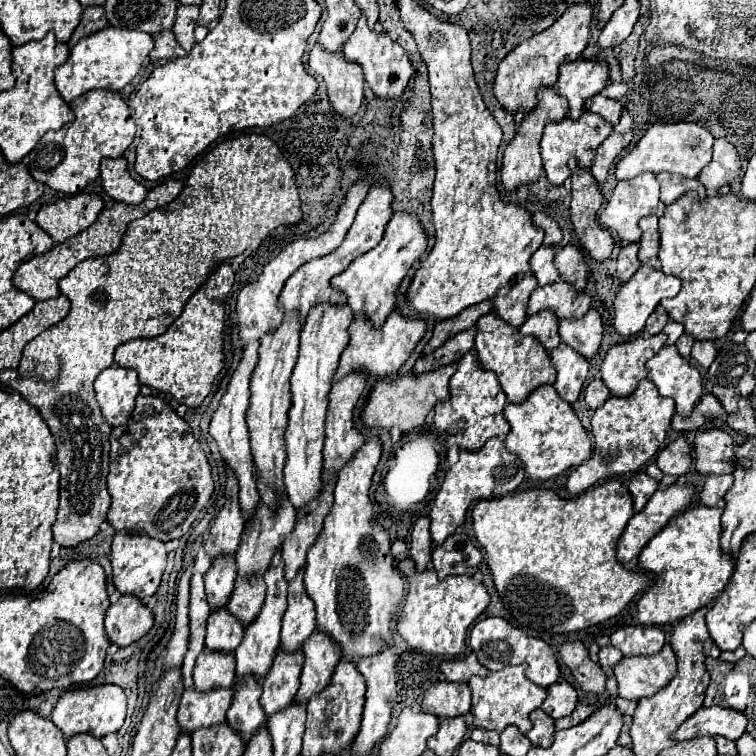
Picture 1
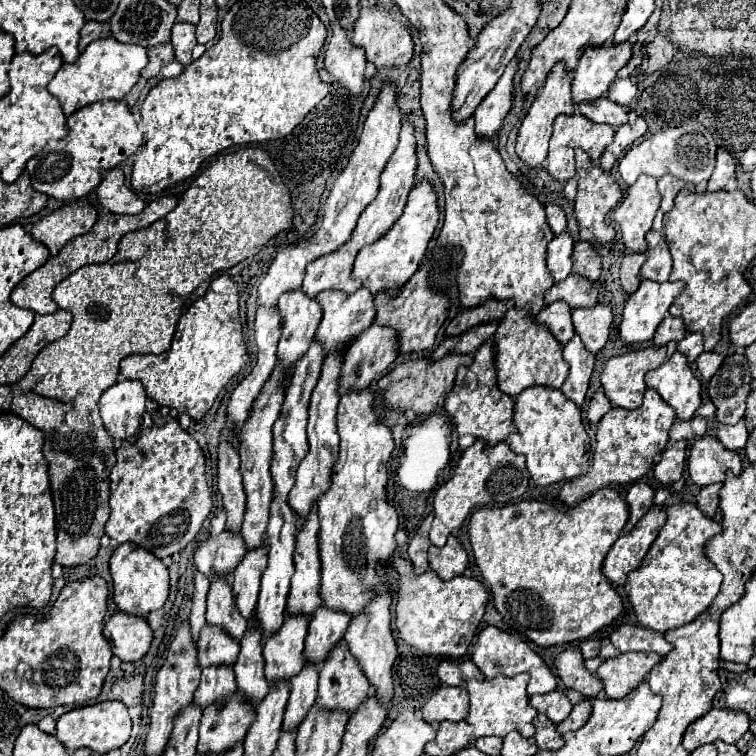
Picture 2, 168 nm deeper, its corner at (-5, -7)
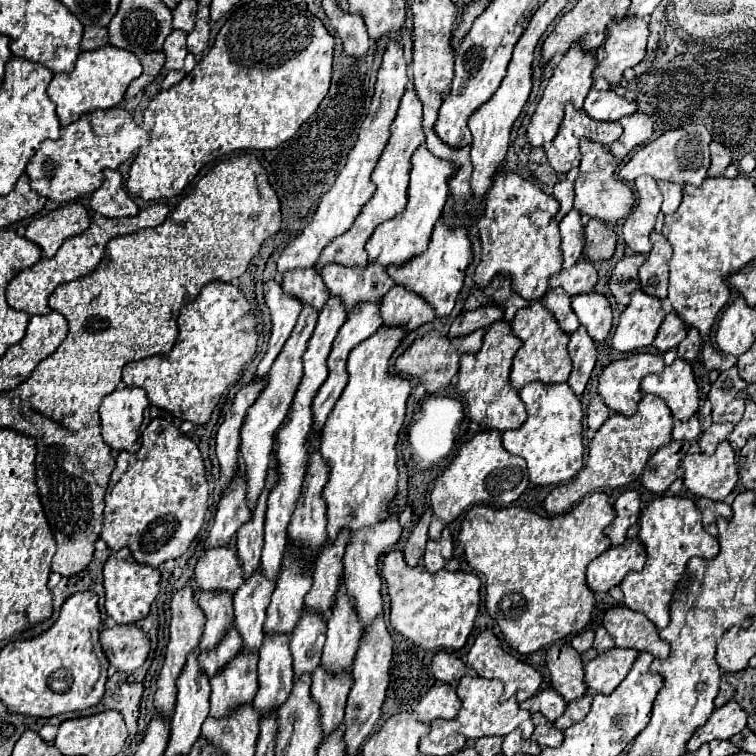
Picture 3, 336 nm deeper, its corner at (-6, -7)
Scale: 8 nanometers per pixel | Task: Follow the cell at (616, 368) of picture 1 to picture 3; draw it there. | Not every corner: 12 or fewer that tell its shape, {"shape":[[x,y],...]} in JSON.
{"shape":[[659,354],[611,362],[597,392],[613,412],[633,416],[639,384],[663,372]]}

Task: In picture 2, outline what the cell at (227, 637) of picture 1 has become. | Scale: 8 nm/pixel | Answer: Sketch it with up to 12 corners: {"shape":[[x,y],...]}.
{"shape":[[226,578],[210,584],[206,622],[236,642],[248,620]]}

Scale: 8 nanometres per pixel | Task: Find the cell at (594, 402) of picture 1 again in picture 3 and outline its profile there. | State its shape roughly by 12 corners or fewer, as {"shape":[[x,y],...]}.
{"shape":[[599,396],[587,406],[587,428],[599,430],[609,408]]}

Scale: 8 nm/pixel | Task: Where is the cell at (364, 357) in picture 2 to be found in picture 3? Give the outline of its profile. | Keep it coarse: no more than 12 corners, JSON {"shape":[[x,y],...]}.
{"shape":[[393,286],[381,300],[385,326],[407,332],[435,320],[431,304]]}

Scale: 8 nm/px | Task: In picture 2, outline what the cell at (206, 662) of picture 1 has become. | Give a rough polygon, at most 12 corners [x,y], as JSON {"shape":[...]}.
{"shape":[[216,626],[198,640],[198,664],[234,666],[240,644]]}

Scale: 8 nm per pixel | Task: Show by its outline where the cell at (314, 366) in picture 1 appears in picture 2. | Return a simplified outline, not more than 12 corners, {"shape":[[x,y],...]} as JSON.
{"shape":[[324,290],[314,338],[324,356],[372,324],[374,296]]}

